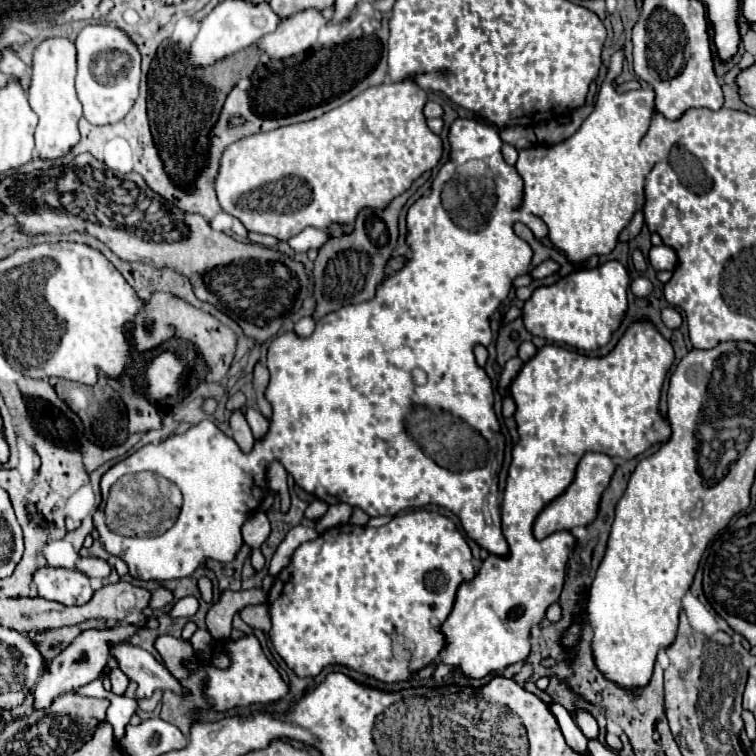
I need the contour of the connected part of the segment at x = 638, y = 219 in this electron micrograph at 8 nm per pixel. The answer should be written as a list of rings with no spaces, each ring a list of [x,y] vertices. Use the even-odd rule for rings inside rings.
[[[638,211],[628,225],[619,235],[619,242],[627,242],[634,238],[640,232],[644,225],[644,215],[642,211]]]

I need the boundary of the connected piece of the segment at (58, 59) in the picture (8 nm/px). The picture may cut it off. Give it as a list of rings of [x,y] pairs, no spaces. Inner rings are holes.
[[[65,37],[43,39],[33,51],[31,83],[29,83],[29,105],[37,113],[39,123],[35,131],[37,153],[41,157],[55,159],[67,153],[77,141],[77,121],[81,117],[81,105],[75,95],[75,43]]]

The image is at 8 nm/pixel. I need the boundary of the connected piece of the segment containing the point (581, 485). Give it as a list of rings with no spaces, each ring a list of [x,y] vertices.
[[[585,453],[583,459],[577,465],[577,473],[575,473],[575,479],[569,485],[569,489],[561,497],[557,497],[553,503],[549,503],[539,513],[539,517],[535,519],[535,527],[533,527],[535,537],[543,539],[543,537],[547,537],[547,535],[551,535],[555,531],[565,531],[565,529],[569,531],[569,529],[573,529],[577,525],[589,525],[597,517],[601,495],[603,495],[605,487],[609,485],[613,471],[615,471],[615,463],[611,461],[609,455]]]

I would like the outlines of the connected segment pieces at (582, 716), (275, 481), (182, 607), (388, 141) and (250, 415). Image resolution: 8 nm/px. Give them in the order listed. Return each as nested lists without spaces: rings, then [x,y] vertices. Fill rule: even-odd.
[[[575,709],[575,723],[579,725],[579,729],[583,731],[583,735],[587,739],[597,739],[597,733],[599,733],[599,727],[597,727],[597,721],[593,719],[593,715],[585,709]]]
[[[279,461],[271,463],[267,469],[269,487],[281,495],[281,511],[289,509],[289,495],[287,495],[287,471]]]
[[[189,595],[189,597],[183,597],[183,599],[175,601],[173,607],[171,607],[171,611],[169,611],[169,615],[171,617],[193,617],[195,611],[197,611],[197,607],[199,607],[197,599],[193,595]]]
[[[411,79],[403,83],[383,83],[365,89],[351,101],[311,121],[255,133],[231,143],[223,151],[217,177],[213,179],[221,209],[235,215],[247,231],[273,235],[279,241],[291,239],[305,227],[327,229],[333,221],[351,225],[361,207],[385,207],[391,199],[407,191],[419,175],[439,163],[443,143],[425,125],[425,101],[425,91]]]
[[[247,407],[247,413],[245,413],[247,421],[249,421],[249,427],[253,431],[253,435],[259,439],[267,433],[267,419],[257,411],[257,407]]]

